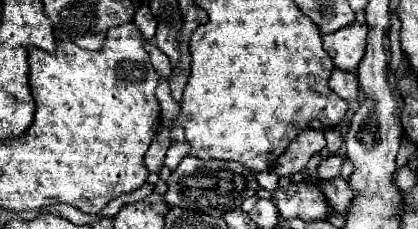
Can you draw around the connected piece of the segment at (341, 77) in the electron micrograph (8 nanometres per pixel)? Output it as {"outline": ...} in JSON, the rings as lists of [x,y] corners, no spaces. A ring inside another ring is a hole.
{"outline":[[[334,68],[328,84],[346,102],[356,102],[356,98],[358,98],[358,78],[356,78],[354,72],[344,72],[344,70]]]}

